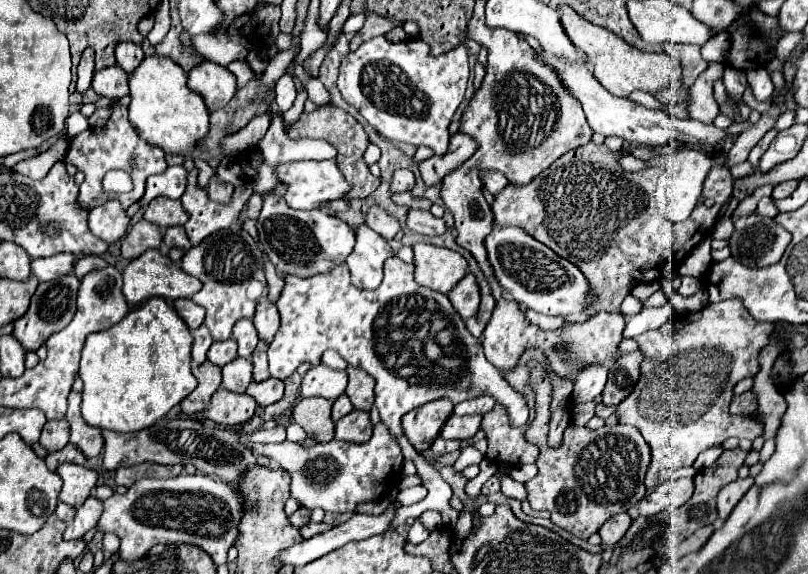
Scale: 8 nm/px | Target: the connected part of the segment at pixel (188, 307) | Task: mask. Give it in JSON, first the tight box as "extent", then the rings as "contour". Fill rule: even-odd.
{"extent":[175,299,205,331],"contour":[[[177,299],[175,301],[175,309],[181,315],[181,319],[187,323],[187,327],[193,331],[199,325],[203,325],[203,317],[205,317],[205,309],[195,305],[191,299]]]}

